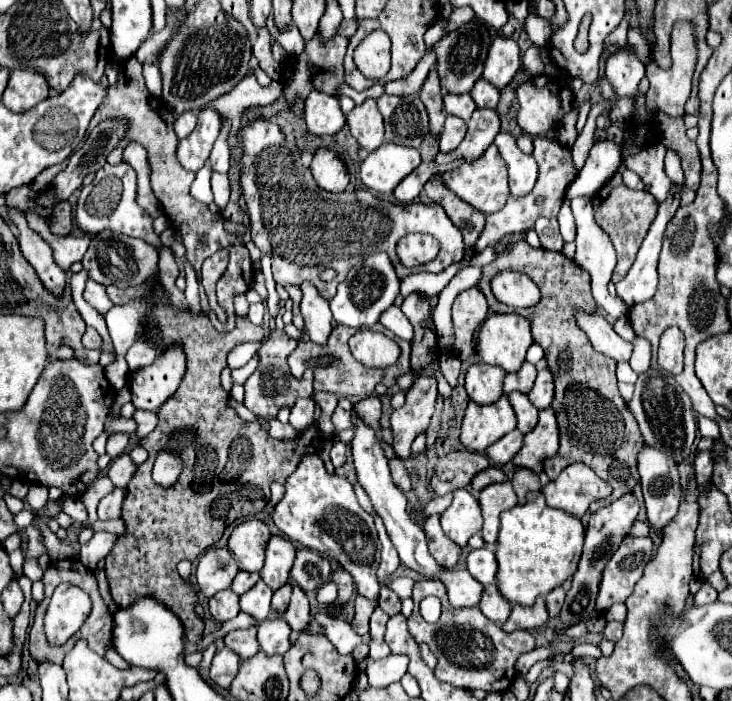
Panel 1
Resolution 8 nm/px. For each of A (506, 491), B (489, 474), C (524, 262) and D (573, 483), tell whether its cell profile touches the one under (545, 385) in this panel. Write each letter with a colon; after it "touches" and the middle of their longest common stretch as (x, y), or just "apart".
A: apart
B: apart
C: touches (553, 384)
D: apart

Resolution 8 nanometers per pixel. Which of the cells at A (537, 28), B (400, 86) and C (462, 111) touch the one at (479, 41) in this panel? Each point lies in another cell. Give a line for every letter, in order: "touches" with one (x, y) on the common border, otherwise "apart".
A: apart
B: touches (435, 56)
C: touches (456, 92)

